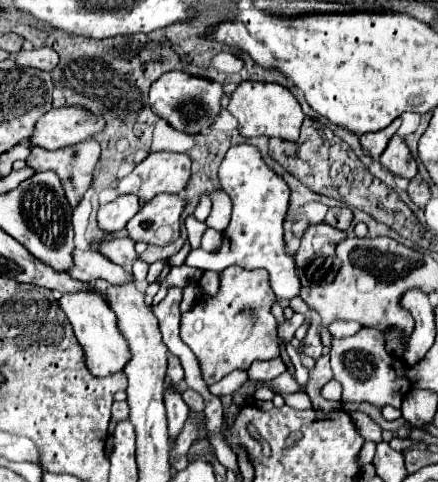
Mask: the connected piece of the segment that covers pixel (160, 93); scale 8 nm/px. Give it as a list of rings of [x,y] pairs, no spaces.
[[[171,71],[161,75],[149,91],[151,99],[151,111],[155,111],[157,117],[165,119],[173,129],[183,133],[201,133],[209,129],[215,121],[215,117],[221,113],[221,97],[223,97],[223,85],[211,79],[193,77],[187,73]]]

